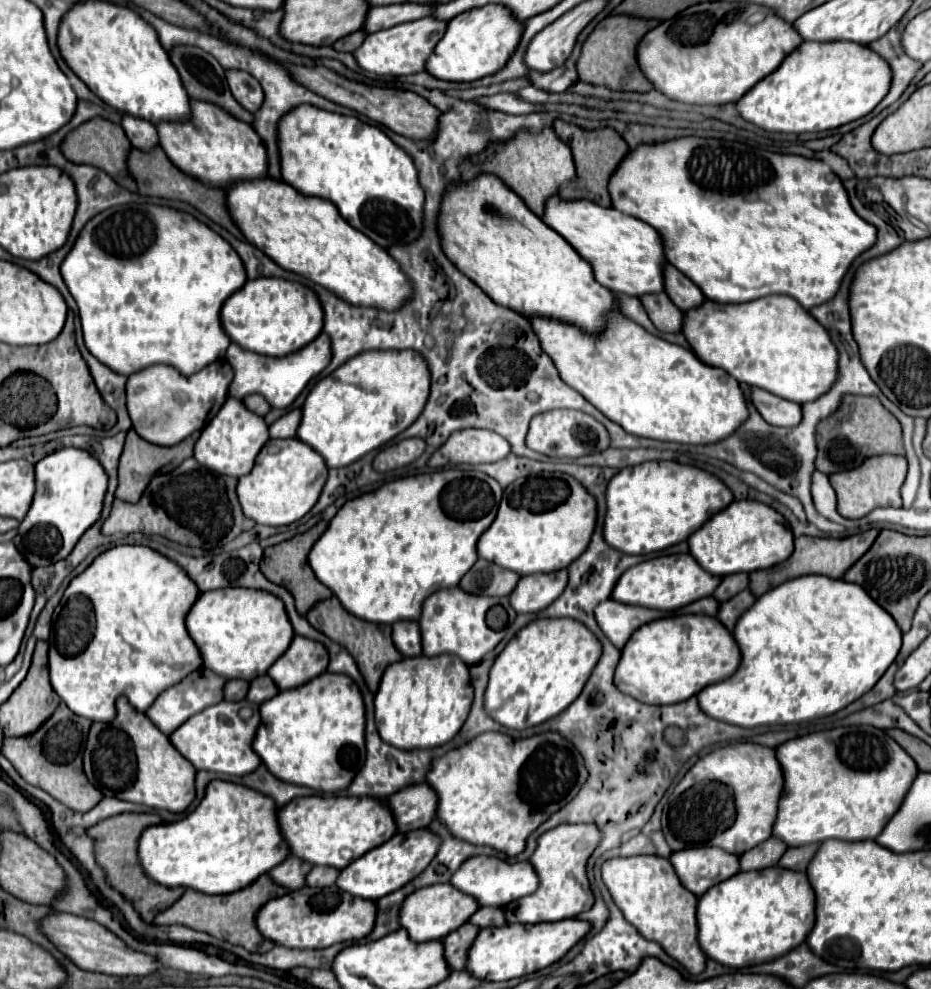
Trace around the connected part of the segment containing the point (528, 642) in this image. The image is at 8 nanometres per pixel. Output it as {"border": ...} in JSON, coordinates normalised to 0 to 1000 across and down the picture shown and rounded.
{"border":[[[611,624],[600,626],[575,626],[564,632],[536,660],[527,678],[525,678],[525,693],[521,699],[521,717],[523,721],[538,733],[547,737],[566,737],[579,733],[605,717],[609,717],[626,699],[637,674],[646,664],[646,650],[643,646],[622,628]]]}

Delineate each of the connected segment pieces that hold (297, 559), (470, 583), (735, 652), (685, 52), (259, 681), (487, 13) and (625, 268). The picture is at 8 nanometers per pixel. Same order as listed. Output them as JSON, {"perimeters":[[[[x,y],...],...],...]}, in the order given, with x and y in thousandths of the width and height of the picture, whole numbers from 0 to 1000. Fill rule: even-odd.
{"perimeters":[[[[343,527],[332,537],[323,539],[323,541],[317,541],[315,545],[304,547],[300,551],[287,553],[285,555],[285,561],[280,565],[280,577],[282,577],[282,581],[289,587],[293,587],[293,589],[298,589],[298,592],[302,592],[302,594],[306,594],[306,596],[313,598],[313,602],[317,604],[317,614],[319,614],[319,618],[323,622],[328,622],[340,608],[347,608],[347,606],[353,606],[356,604],[356,598],[338,583],[336,575],[330,569],[330,561],[332,561],[336,549],[347,541],[349,535],[351,535],[351,527]]],[[[512,565],[512,569],[504,575],[504,579],[495,585],[495,596],[510,602],[547,602],[555,589],[557,581],[536,573],[534,569],[525,569],[521,565]],[[540,577],[540,581],[538,581]],[[540,592],[540,600],[538,600]]],[[[762,622],[712,624],[678,642],[661,678],[661,693],[689,711],[723,713],[738,709],[764,691],[783,687],[794,670],[794,652],[772,626]]],[[[764,1],[764,3],[751,3],[740,9],[736,9],[731,15],[712,21],[701,31],[689,39],[684,48],[686,64],[693,76],[697,76],[697,82],[704,84],[704,90],[714,94],[721,100],[734,102],[734,104],[749,104],[749,106],[777,106],[785,102],[794,102],[813,82],[830,74],[841,60],[860,46],[860,35],[856,35],[856,29],[832,15],[830,9],[822,5],[800,3],[789,5],[783,1]],[[785,9],[796,9],[794,19],[787,23],[774,21],[777,15]]],[[[280,683],[276,687],[270,689],[270,695],[267,695],[267,701],[265,701],[265,707],[270,711],[282,711],[287,707],[291,707],[293,703],[298,703],[300,695],[293,691],[293,687],[289,683]]],[[[525,5],[512,11],[499,11],[499,15],[491,15],[491,19],[482,21],[478,37],[469,43],[459,62],[459,72],[478,82],[510,82],[530,76],[540,70],[553,54],[562,31],[562,21],[551,19],[551,13],[545,7]]],[[[594,197],[585,205],[583,223],[596,232],[637,272],[641,286],[671,298],[693,298],[712,294],[712,244],[708,236],[678,217],[658,209],[646,209],[633,203],[607,203]]]]}

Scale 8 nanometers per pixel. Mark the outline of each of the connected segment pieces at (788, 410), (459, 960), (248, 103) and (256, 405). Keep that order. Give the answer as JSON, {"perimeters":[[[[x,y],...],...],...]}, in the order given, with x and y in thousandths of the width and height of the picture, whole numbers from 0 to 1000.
{"perimeters":[[[[807,391],[807,407],[815,420],[835,432],[852,432],[860,426],[860,412],[852,405],[843,405],[822,393]]],[[[499,933],[493,937],[493,941],[487,941],[484,945],[480,945],[476,949],[476,956],[478,956],[478,970],[482,974],[482,978],[487,982],[491,980],[499,980],[499,974],[502,974],[502,964],[510,951],[515,943],[515,937],[508,935],[508,933]]],[[[255,70],[242,72],[242,76],[244,76],[246,90],[248,90],[250,98],[255,100],[255,104],[270,114],[276,112],[276,108],[280,108],[280,104],[282,104],[282,90],[280,90],[278,82],[274,78],[270,78],[267,74],[255,72]]],[[[265,399],[263,403],[261,403],[261,407],[267,412],[267,416],[272,416],[272,418],[276,418],[276,420],[287,420],[289,418],[289,414],[291,414],[291,410],[285,405],[285,401],[282,399]]]]}

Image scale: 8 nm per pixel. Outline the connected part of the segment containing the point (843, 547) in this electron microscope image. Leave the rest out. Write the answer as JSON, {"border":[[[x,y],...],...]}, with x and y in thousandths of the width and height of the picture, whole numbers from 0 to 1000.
{"border":[[[938,533],[929,539],[921,539],[921,541],[914,541],[914,543],[908,543],[908,545],[882,545],[882,543],[854,543],[854,557],[852,561],[841,567],[839,571],[835,573],[828,573],[828,575],[817,575],[817,577],[809,577],[807,579],[807,592],[805,596],[809,598],[811,604],[817,604],[820,600],[824,600],[826,596],[847,587],[847,585],[854,585],[854,583],[863,583],[863,581],[871,581],[871,579],[882,579],[882,581],[888,581],[888,583],[895,583],[895,585],[905,585],[908,577],[918,571],[925,561],[929,561],[929,557],[938,551],[938,547],[942,545],[944,541],[944,535]]]}

